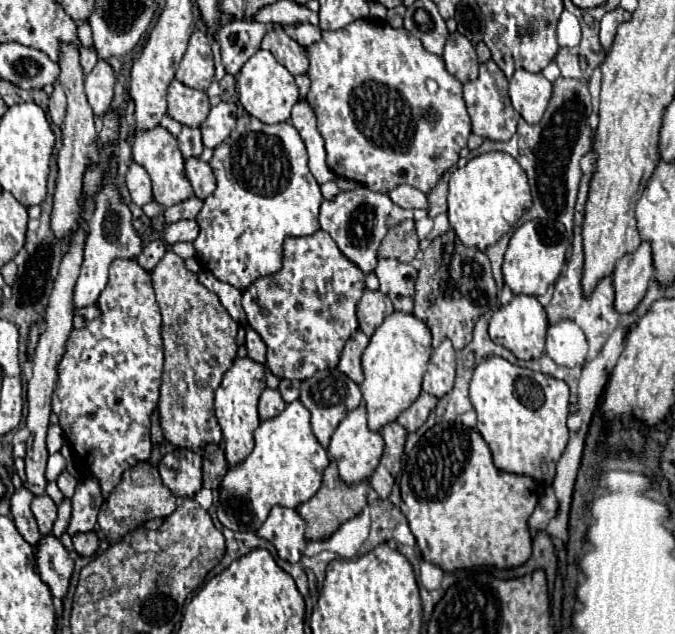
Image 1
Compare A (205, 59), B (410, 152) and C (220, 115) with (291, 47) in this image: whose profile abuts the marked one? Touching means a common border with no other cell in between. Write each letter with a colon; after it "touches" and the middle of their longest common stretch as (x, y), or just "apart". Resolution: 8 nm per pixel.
A: apart
B: touches (308, 60)
C: apart

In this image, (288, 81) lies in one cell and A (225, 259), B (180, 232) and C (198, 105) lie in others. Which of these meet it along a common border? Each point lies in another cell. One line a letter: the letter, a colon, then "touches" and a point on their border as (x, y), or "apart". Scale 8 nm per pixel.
A: touches (264, 122)
B: apart
C: apart

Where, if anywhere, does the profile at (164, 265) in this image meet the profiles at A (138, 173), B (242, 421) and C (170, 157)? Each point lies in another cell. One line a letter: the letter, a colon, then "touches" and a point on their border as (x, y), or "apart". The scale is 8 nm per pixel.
A: apart
B: touches (214, 394)
C: apart

